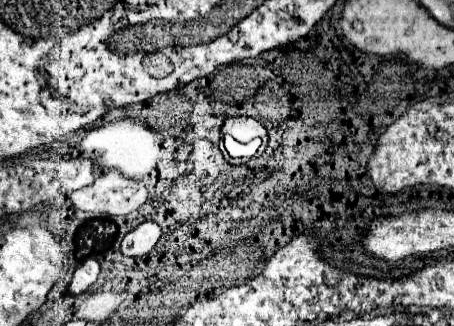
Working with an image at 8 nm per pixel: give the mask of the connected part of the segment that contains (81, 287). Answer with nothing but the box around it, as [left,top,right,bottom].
[68,258,100,296]

